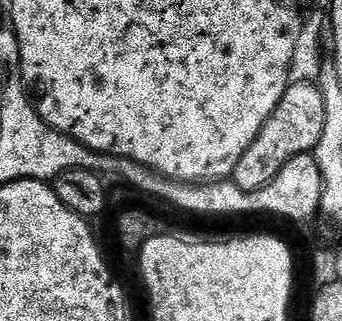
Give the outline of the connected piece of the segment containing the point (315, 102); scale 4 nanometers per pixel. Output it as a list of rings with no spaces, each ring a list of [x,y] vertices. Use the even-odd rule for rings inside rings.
[[[298,80],[297,82],[300,86],[305,86],[305,88],[311,87],[311,94],[313,94],[313,98],[309,100],[311,106],[305,106],[305,108],[299,106],[299,108],[291,108],[291,110],[287,110],[287,112],[293,112],[293,114],[295,114],[295,124],[291,126],[291,128],[293,128],[293,136],[297,136],[297,134],[301,134],[301,130],[305,130],[305,132],[303,132],[305,138],[291,140],[291,142],[293,142],[291,146],[299,146],[299,148],[297,148],[297,150],[291,150],[286,158],[285,116],[282,114],[281,108],[277,107],[272,116],[265,122],[261,134],[248,146],[247,152],[240,157],[233,170],[232,181],[244,191],[255,191],[268,185],[290,159],[312,153],[317,147],[319,140],[321,140],[321,134],[323,134],[323,126],[325,124],[325,106],[322,92],[318,85],[312,81]],[[297,130],[299,130],[299,132],[297,132]]]

